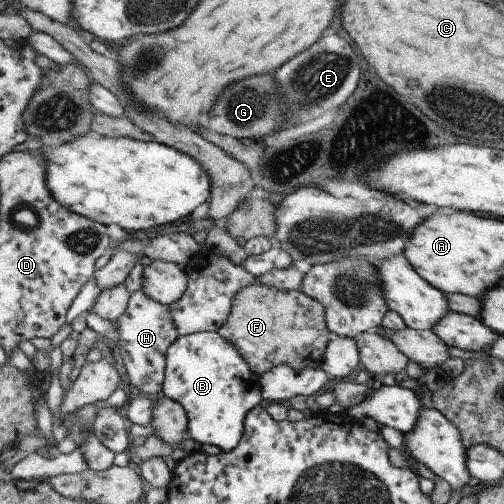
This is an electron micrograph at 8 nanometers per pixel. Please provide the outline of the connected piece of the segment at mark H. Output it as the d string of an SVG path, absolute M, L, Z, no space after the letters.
M135 291L127 310L116 319L119 350L127 379L143 394L161 394L168 370L168 350L179 337L171 305L165 306L145 292Z

